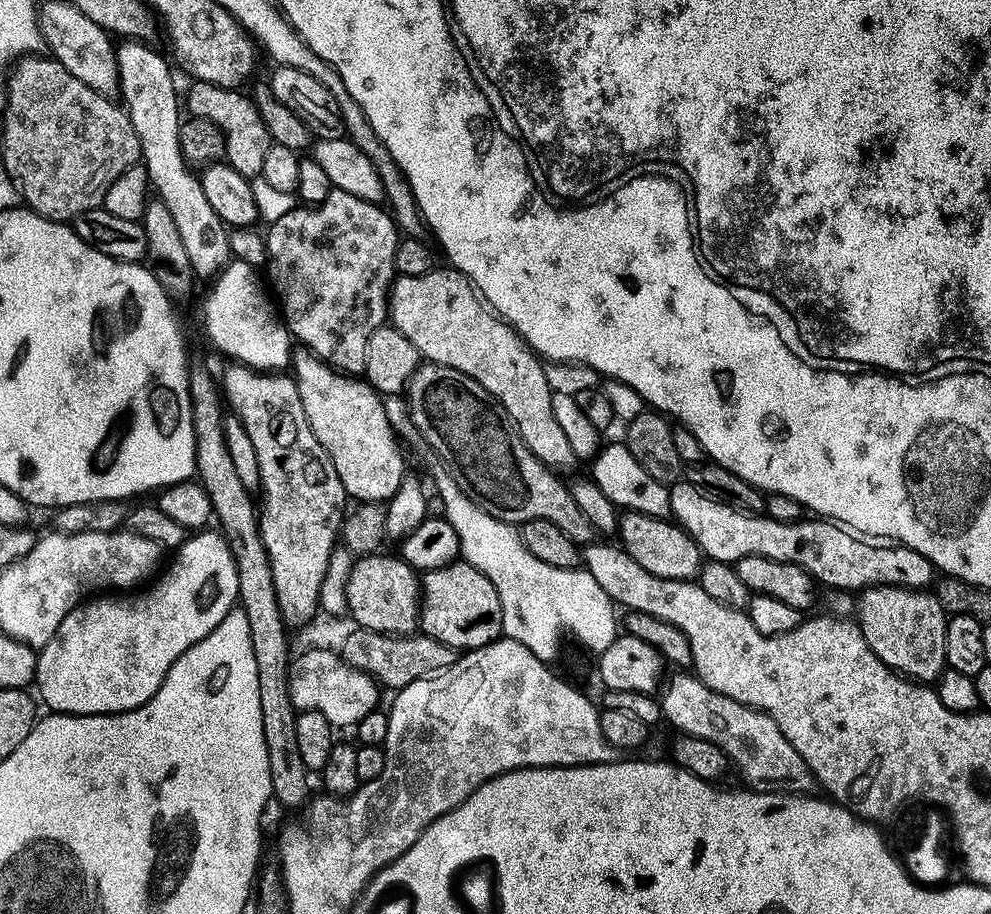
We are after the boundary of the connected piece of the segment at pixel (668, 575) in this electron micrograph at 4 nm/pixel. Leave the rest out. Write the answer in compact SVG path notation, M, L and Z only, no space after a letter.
M624 512L619 517L617 533L624 551L650 574L667 580L692 580L699 575L702 567L700 548L692 536L673 521L641 512Z

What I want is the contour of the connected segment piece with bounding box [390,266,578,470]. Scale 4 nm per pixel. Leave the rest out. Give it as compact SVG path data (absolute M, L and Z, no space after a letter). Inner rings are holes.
M436 266L431 272L417 276L397 275L390 293L390 324L401 332L410 342L414 342L419 355L425 361L450 366L470 378L474 378L486 389L489 396L498 401L506 410L506 414L520 432L522 442L533 452L543 464L553 470L568 468L577 463L574 450L570 450L570 441L566 433L558 427L552 409L553 385L548 385L548 376L544 373L545 365L527 344L521 340L516 329L507 320L501 320L479 292L472 287L471 280L457 272L451 266Z

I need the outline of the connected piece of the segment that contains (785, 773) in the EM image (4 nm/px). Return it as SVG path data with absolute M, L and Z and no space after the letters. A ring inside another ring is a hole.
M676 674L663 685L659 693L660 710L677 733L714 742L727 754L729 761L761 792L808 794L817 787L816 778L806 766L802 754L790 746L786 734L778 730L778 722L756 708L746 706L726 694L718 694L702 683L695 674Z

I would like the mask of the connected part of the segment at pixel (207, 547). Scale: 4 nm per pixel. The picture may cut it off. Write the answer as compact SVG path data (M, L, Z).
M200 530L195 534L189 535L184 543L175 549L173 556L176 557L173 558L172 565L165 570L164 577L149 592L142 593L140 597L132 596L129 600L96 600L100 598L92 598L87 602L77 604L74 610L70 610L70 614L66 614L66 618L62 618L62 622L58 626L54 638L50 638L50 642L46 642L43 648L39 649L36 657L34 688L40 691L41 697L39 696L39 699L42 701L42 704L42 699L44 699L44 704L48 707L48 710L56 714L67 714L70 716L105 716L106 714L129 712L135 708L140 708L156 693L158 686L162 686L162 682L166 678L170 666L174 666L177 658L187 648L194 646L199 640L208 636L233 611L234 605L237 603L240 595L238 570L236 569L236 560L232 557L232 549L228 547L227 540L224 539L219 531Z

